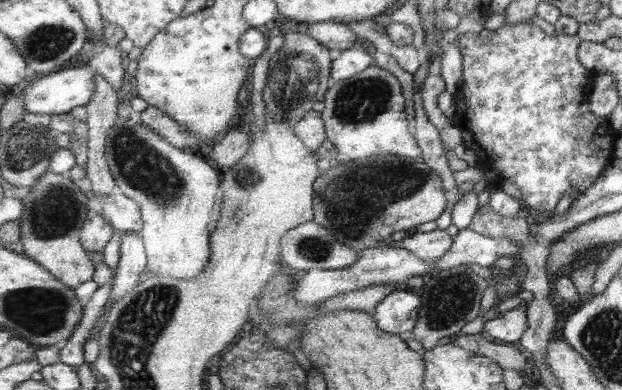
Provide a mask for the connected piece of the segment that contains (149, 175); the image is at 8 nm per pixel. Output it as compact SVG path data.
M132 119L119 120L109 133L107 141L106 157L109 161L109 166L115 175L117 184L121 188L121 192L138 202L141 207L142 219L144 222L140 235L143 237L146 251L148 254L148 269L145 270L144 277L155 277L155 276L172 276L173 278L180 278L181 280L191 280L196 276L199 276L205 267L209 264L210 258L212 257L212 231L215 228L216 216L218 215L218 205L220 202L220 184L221 176L219 173L222 171L221 168L215 170L215 167L211 166L205 159L205 156L199 158L195 154L187 153L181 147L173 146L166 138L159 136L152 127L145 126L141 119L137 122L133 122Z

